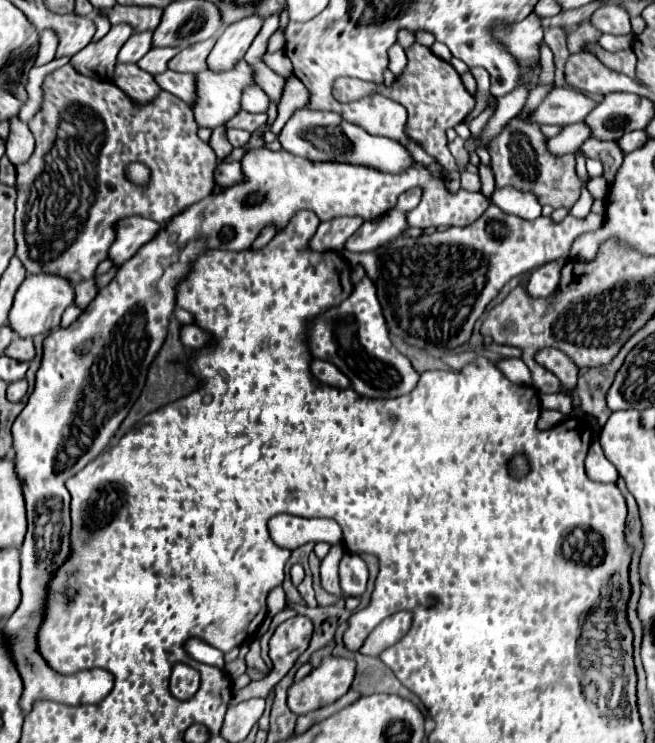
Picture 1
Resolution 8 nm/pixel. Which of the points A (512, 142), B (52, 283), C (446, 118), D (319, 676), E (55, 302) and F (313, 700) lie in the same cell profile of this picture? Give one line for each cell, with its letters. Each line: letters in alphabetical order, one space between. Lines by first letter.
A
B E
C
D F

